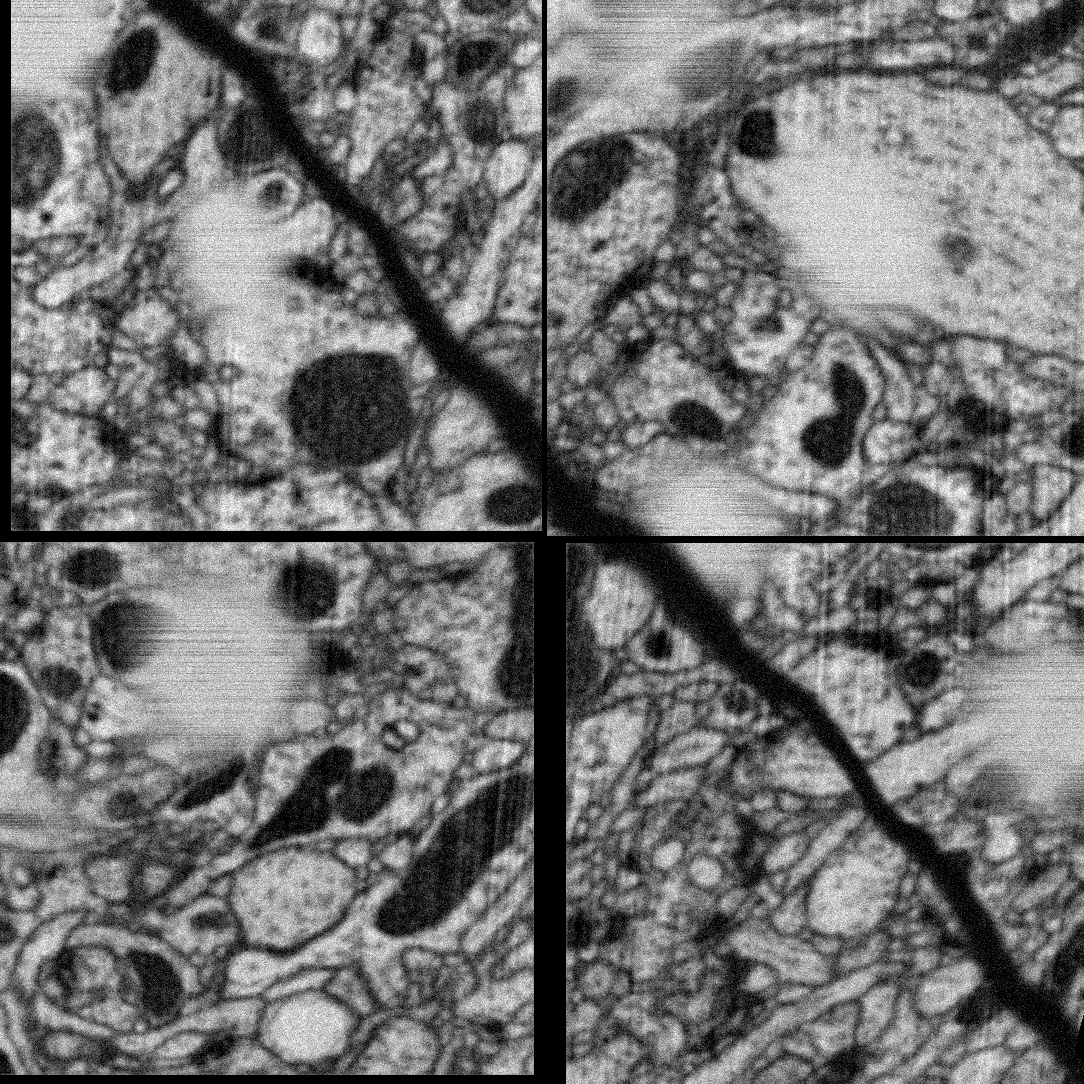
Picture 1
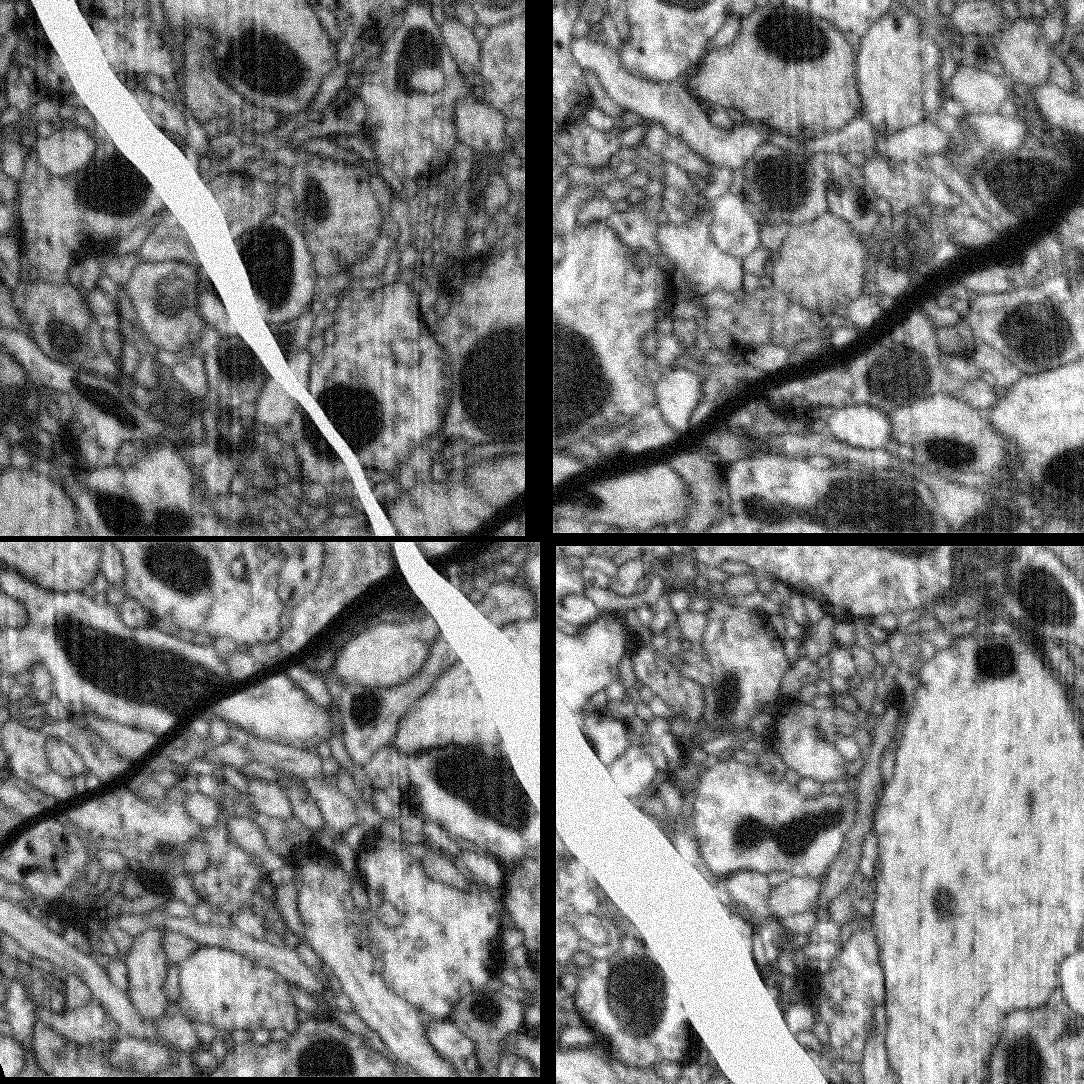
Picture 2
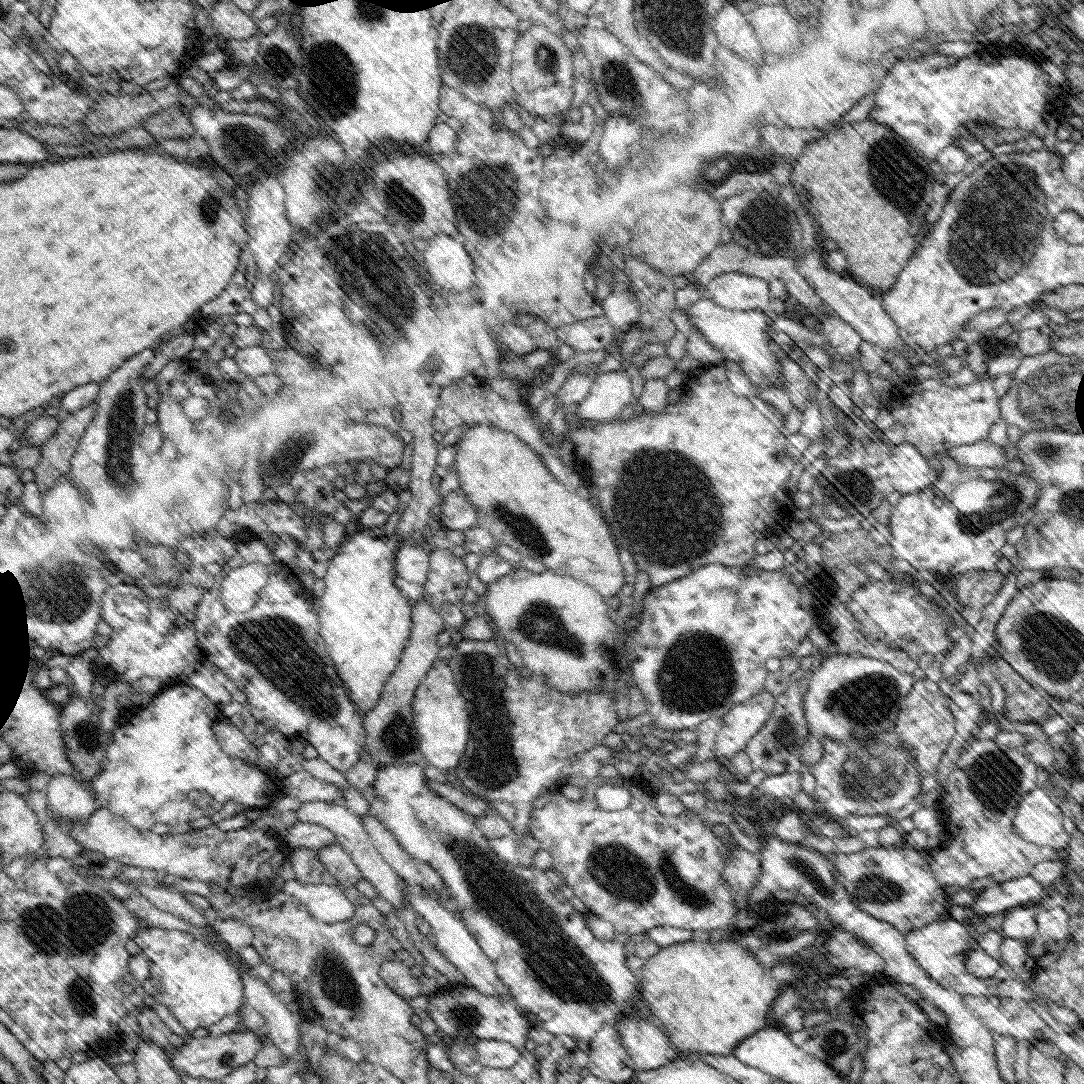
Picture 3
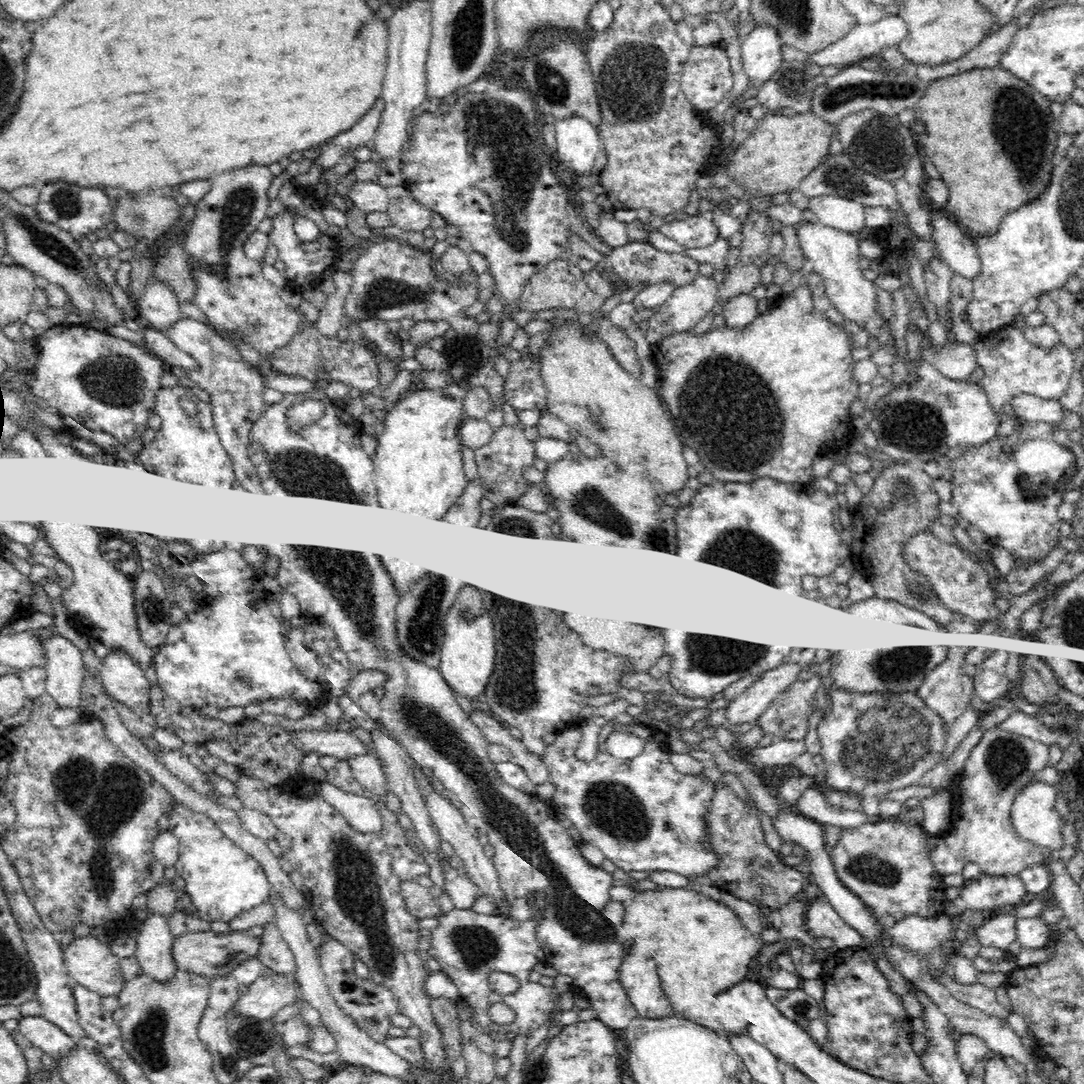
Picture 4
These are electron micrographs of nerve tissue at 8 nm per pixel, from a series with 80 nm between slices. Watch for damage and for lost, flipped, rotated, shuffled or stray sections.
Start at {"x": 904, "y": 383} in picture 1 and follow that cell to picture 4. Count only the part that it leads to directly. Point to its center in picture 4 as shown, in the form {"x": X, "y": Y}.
{"x": 160, "y": 304}

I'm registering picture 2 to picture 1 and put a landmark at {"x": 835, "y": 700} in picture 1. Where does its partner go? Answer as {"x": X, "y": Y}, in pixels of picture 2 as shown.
{"x": 441, "y": 941}

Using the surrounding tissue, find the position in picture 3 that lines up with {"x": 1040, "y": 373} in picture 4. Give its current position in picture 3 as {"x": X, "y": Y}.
{"x": 962, "y": 420}

